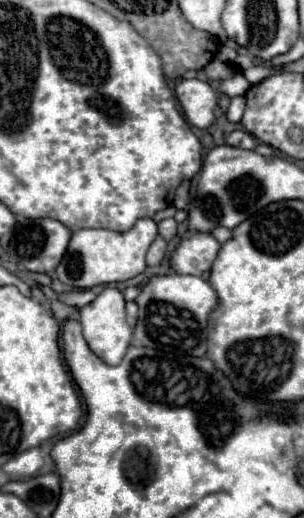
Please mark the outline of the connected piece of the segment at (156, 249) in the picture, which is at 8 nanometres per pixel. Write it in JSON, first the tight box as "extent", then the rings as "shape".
{"extent":[146,236,168,266],"shape":[[[156,236],[156,240],[152,242],[152,246],[148,250],[146,264],[148,266],[158,266],[162,262],[162,258],[166,256],[166,252],[168,252],[168,242],[162,236]]]}

